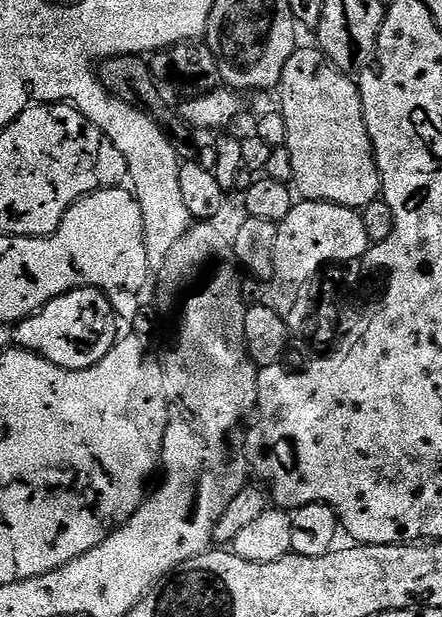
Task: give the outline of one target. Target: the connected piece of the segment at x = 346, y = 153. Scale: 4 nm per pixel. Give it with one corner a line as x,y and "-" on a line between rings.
296,48
285,63
281,82
283,106
281,112
285,127
289,127
286,147
292,156
293,185
309,201
328,201
346,209
362,211
369,203
380,200
383,179
375,162
375,149
371,146
367,124
363,118
363,104
358,84
342,69
332,65
322,49

